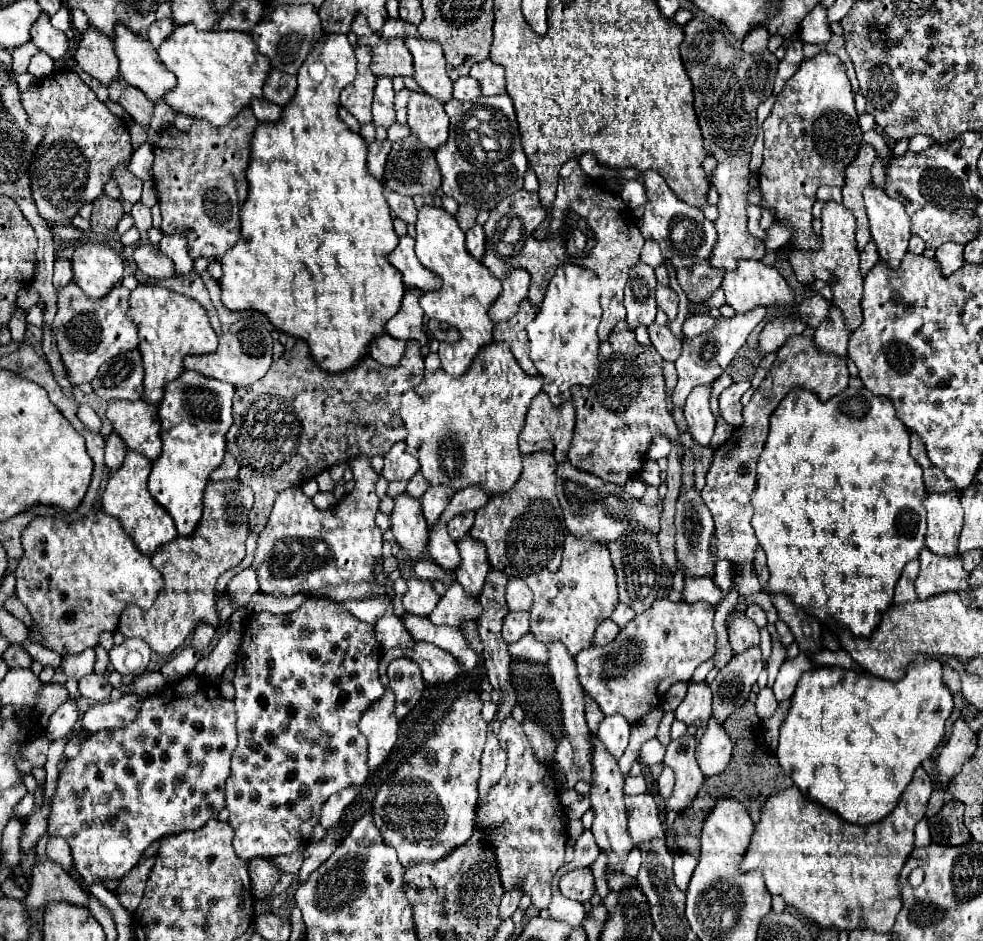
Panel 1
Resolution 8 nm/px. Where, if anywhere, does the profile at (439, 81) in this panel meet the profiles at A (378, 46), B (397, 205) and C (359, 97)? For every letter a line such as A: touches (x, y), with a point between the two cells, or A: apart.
A: touches (411, 57)
B: apart
C: apart

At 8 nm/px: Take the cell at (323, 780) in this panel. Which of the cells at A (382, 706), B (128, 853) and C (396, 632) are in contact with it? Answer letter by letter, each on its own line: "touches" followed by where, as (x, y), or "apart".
A: touches (366, 740)
B: touches (232, 753)
C: touches (377, 638)

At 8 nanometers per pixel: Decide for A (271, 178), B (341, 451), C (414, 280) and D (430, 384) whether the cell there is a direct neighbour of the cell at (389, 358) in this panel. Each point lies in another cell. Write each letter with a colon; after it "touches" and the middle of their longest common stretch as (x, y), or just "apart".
A: touches (371, 340)
B: touches (385, 364)
C: apart
D: apart

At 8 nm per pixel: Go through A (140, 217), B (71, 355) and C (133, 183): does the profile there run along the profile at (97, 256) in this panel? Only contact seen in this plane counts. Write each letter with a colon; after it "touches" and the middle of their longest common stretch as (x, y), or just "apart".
A: apart
B: touches (93, 296)
C: apart

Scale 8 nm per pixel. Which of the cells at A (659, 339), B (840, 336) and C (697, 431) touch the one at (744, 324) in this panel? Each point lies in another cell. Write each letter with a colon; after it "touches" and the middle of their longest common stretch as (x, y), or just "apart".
A: touches (681, 351)
B: apart
C: touches (692, 389)

